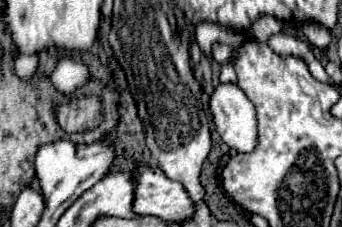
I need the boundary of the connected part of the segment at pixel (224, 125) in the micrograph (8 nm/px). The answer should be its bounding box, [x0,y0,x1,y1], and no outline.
[210,83,258,153]

